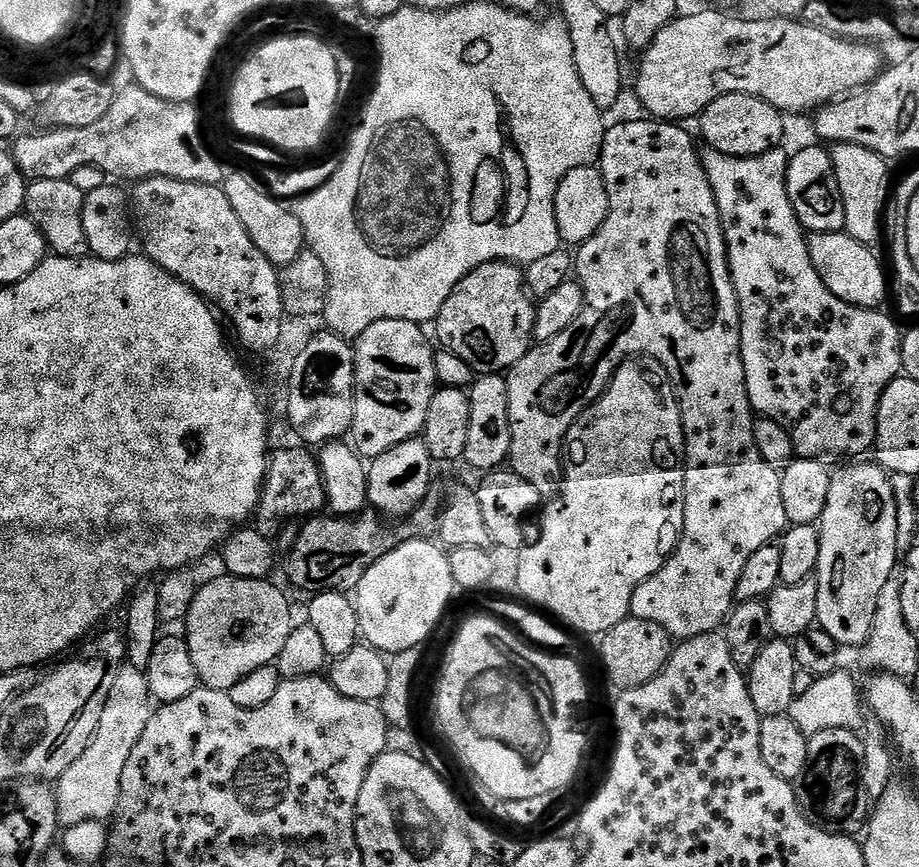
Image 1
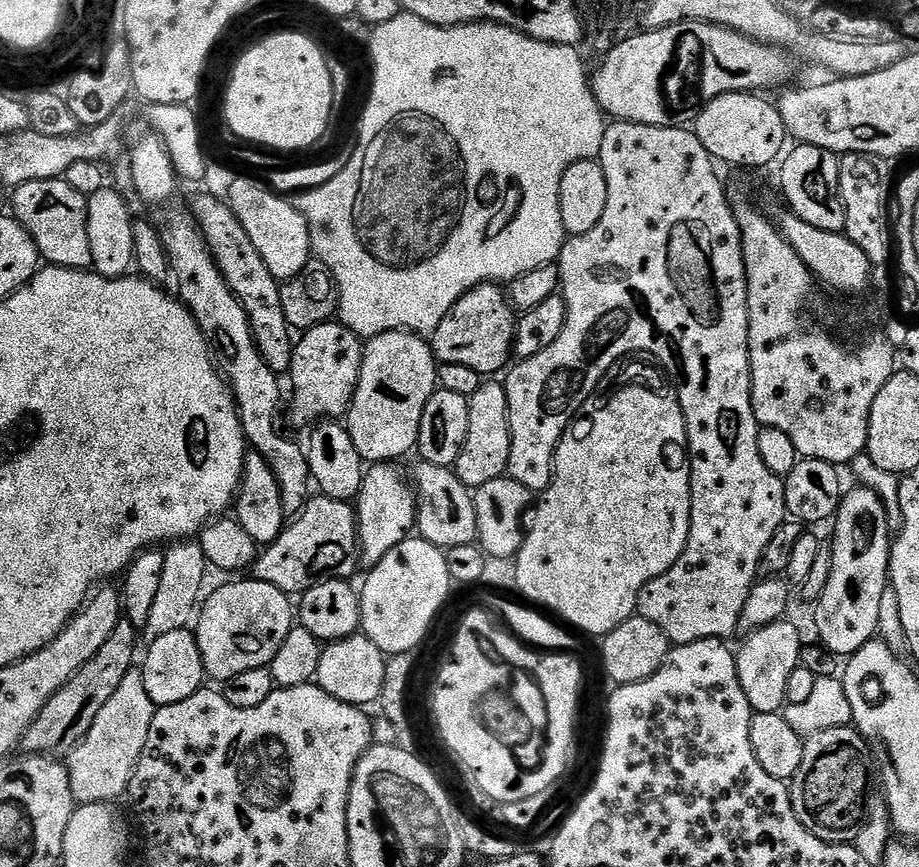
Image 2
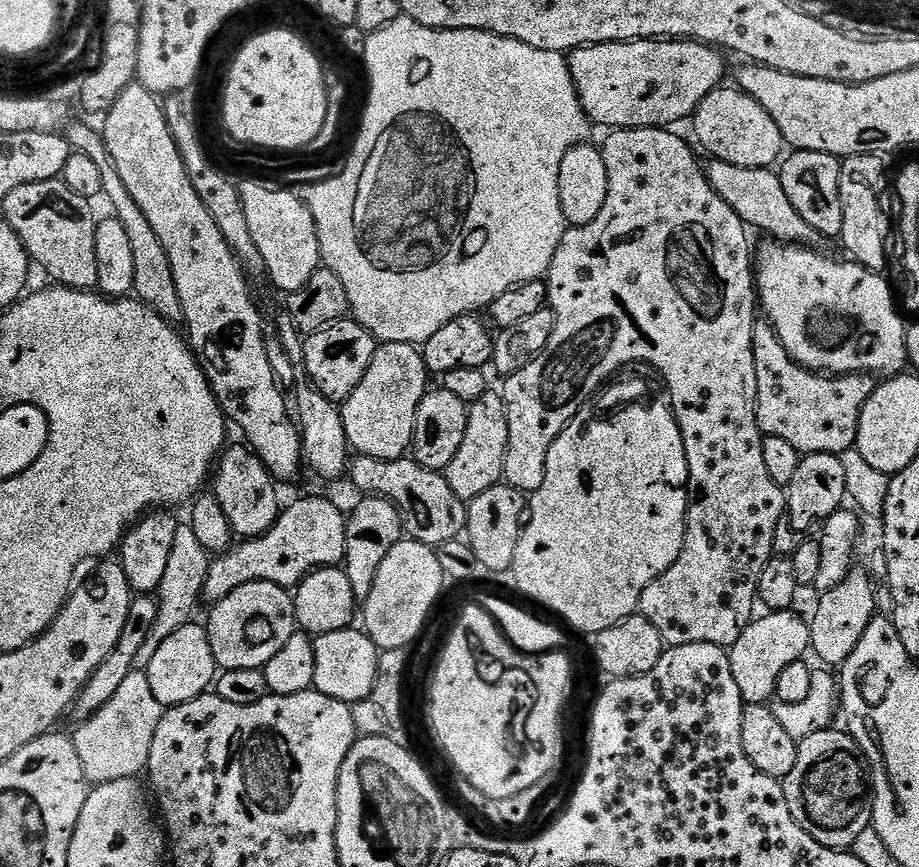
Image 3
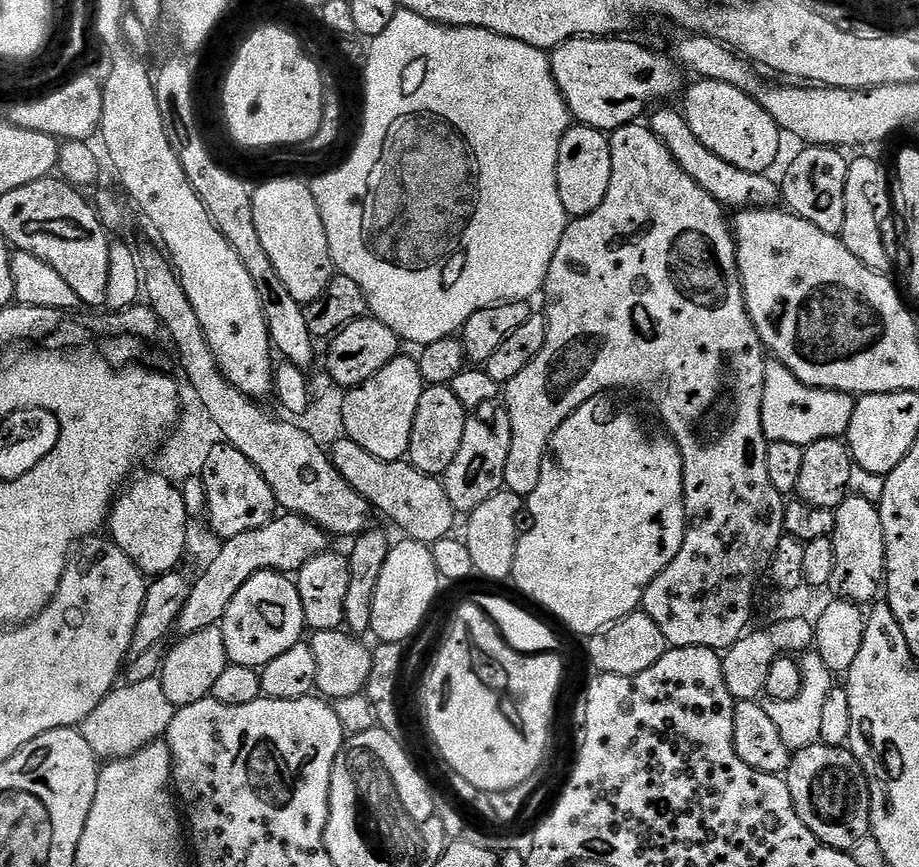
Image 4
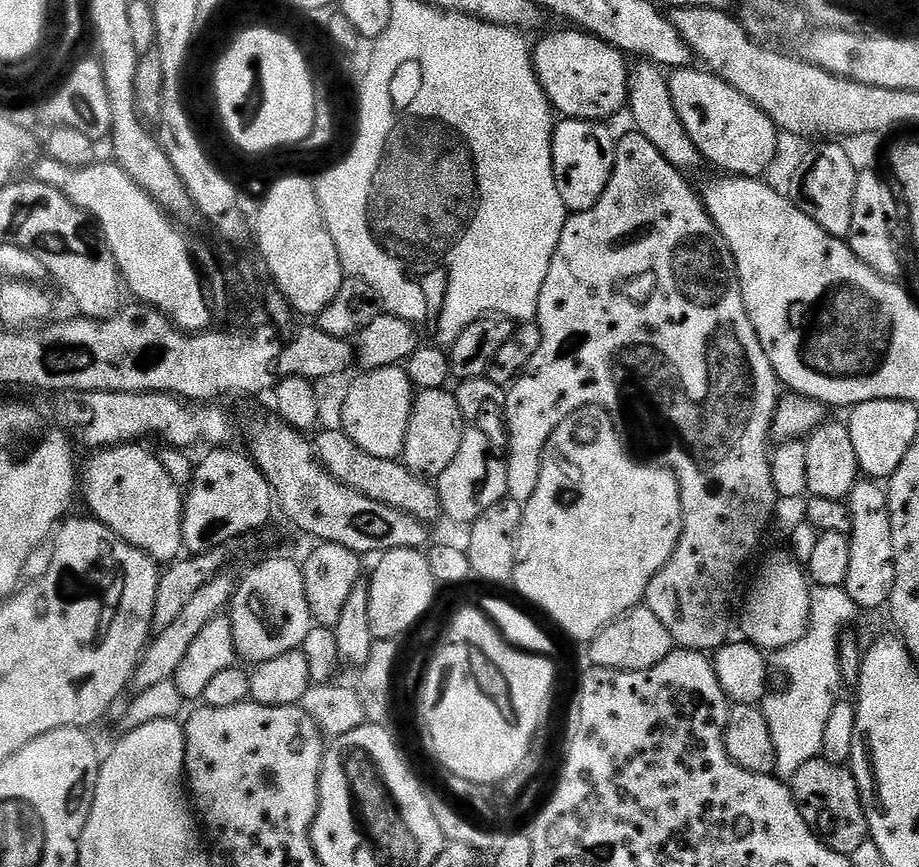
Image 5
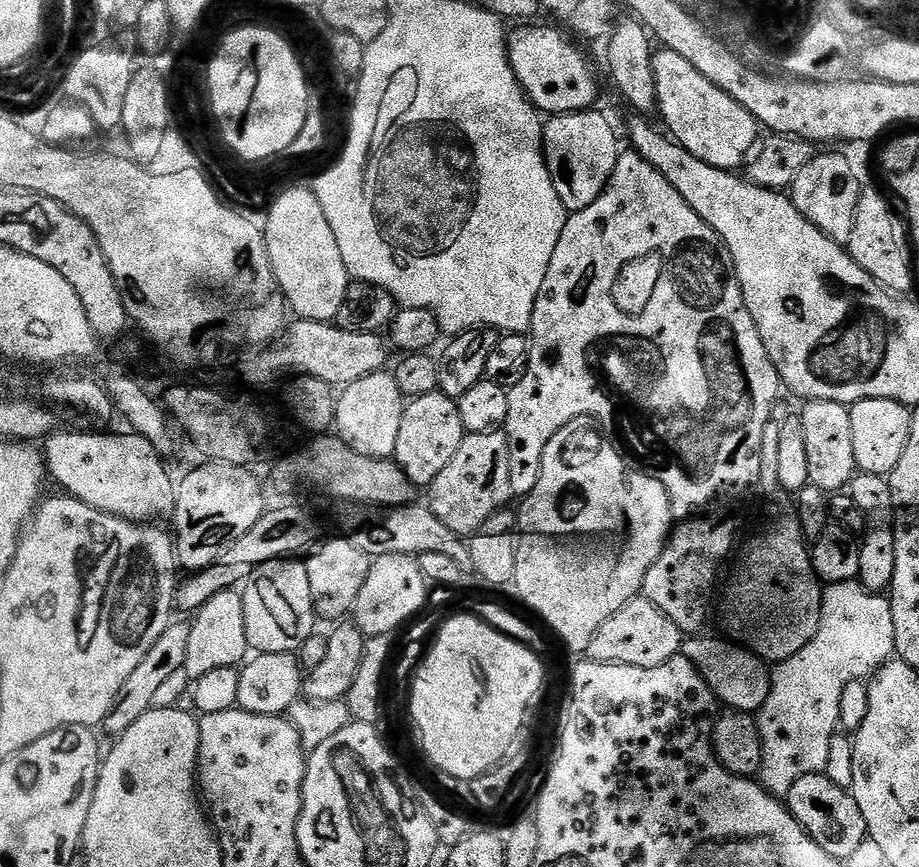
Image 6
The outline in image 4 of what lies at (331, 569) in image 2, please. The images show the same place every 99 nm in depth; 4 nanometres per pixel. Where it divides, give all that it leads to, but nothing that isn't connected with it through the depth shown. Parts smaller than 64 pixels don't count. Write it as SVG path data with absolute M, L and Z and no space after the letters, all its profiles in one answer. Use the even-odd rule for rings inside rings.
M280 514L269 520L266 526L258 530L246 530L234 538L223 541L216 557L204 568L197 580L191 581L186 606L182 606L176 619L175 631L180 636L198 634L198 630L219 625L226 614L226 606L234 598L236 591L259 572L279 572L281 574L299 573L310 558L322 554L329 547L329 537L316 524L306 518L291 514Z

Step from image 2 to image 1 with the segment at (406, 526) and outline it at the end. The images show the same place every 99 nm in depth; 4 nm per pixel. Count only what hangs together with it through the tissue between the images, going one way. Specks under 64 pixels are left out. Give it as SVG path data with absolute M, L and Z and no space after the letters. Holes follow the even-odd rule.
M423 438L407 440L368 464L368 502L381 517L407 518L423 500L429 499L434 461Z

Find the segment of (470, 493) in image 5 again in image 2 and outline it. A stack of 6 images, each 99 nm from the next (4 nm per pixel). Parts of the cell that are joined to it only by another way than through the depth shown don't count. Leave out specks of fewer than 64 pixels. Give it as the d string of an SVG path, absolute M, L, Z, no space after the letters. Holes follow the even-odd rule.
M492 378L482 382L478 390L468 397L470 406L470 427L466 429L466 442L460 451L460 457L456 459L454 471L456 477L468 487L475 490L478 486L486 486L486 482L494 482L494 478L505 475L510 462L510 414L508 413L508 395L503 383L499 379Z

